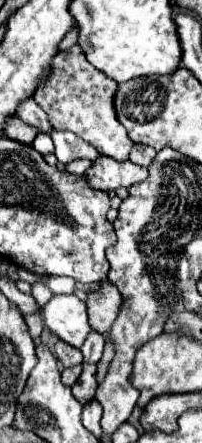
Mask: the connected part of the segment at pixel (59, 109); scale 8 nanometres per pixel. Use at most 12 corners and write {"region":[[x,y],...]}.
{"region":[[59,51],[33,96],[53,129],[73,131],[127,161],[117,119],[119,83]]}

